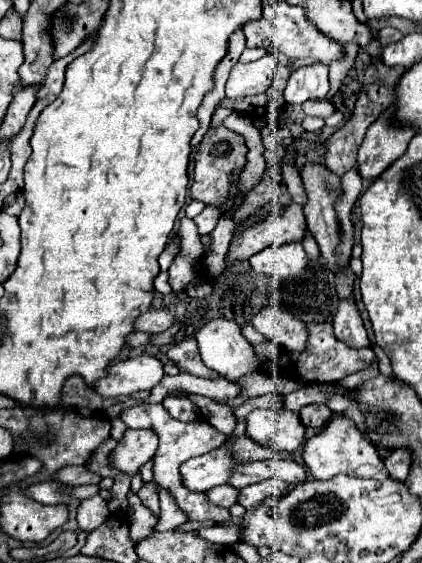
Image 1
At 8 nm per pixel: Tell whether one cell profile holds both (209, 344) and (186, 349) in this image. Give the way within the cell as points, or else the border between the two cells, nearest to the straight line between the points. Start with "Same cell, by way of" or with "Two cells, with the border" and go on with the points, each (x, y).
Two cells, with the border (195, 334), (195, 338), (200, 350), (201, 360), (204, 361), (204, 363), (210, 369), (215, 369), (218, 373), (220, 373), (221, 376)

